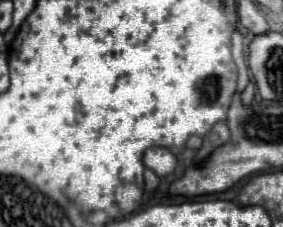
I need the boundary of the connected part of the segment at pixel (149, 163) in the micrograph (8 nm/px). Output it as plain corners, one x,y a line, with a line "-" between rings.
151,147
143,153
143,165
155,171
159,177
173,173
175,169
175,155
167,147

